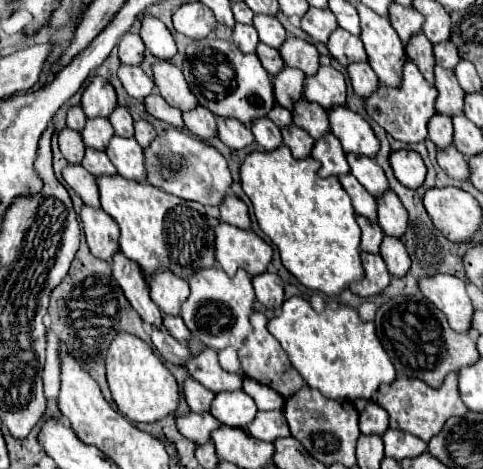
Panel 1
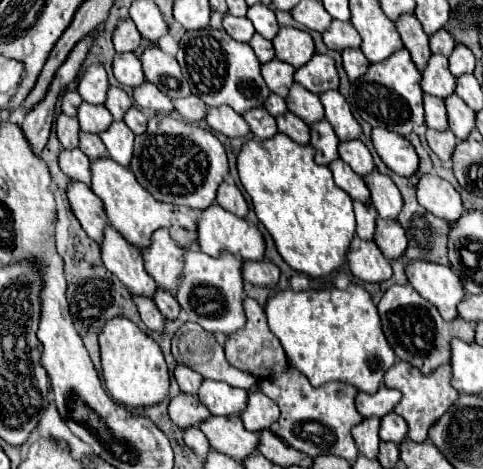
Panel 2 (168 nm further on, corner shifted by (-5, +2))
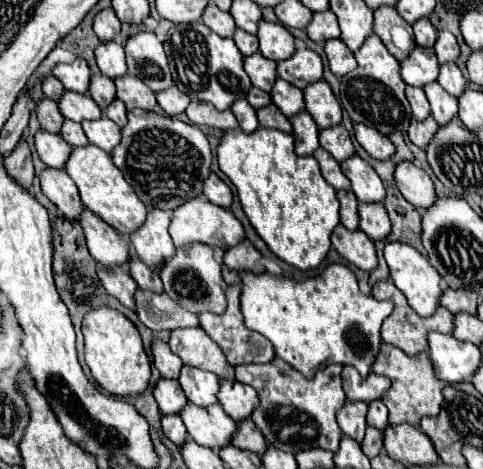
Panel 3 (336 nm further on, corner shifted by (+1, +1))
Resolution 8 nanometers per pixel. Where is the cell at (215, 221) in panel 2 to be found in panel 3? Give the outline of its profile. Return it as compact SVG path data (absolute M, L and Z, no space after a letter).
M201 197L187 201L185 205L175 209L169 231L171 231L171 239L173 239L175 247L205 243L205 245L211 245L211 247L229 249L229 247L235 247L237 243L241 243L245 239L245 229L231 211L217 207L217 205L213 205L213 203L209 203L207 199L201 199Z

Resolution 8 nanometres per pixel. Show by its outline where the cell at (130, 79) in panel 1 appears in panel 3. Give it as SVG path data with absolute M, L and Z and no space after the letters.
M113 41L113 43L101 43L95 49L95 57L97 57L97 65L101 69L103 75L117 79L123 77L127 73L127 63L125 63L125 49L121 43Z

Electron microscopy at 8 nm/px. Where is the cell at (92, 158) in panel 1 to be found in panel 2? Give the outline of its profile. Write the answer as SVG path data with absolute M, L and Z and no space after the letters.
M79 132L79 148L81 152L85 152L91 160L97 160L101 156L107 156L105 144L101 142L101 138L97 134L89 134L89 132Z

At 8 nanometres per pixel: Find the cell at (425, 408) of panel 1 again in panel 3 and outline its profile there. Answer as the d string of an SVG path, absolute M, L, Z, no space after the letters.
M383 343L381 351L377 355L377 361L373 365L373 373L385 375L391 379L391 389L385 393L385 399L381 399L389 409L389 423L391 425L413 425L419 427L421 417L425 415L437 415L443 403L443 389L445 383L437 379L431 359L427 353L419 353L415 357L405 355L401 349Z

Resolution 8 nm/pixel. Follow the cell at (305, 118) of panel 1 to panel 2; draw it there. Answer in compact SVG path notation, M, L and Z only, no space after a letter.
M293 84L287 98L287 108L299 116L303 122L307 122L309 126L323 120L323 104L319 102L317 94L311 94L307 88L303 88L301 84Z

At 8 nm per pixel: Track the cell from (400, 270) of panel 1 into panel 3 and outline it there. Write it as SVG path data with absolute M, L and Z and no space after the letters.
M359 205L359 213L361 213L361 231L365 231L371 241L379 241L385 239L391 233L391 221L385 213L383 205Z

